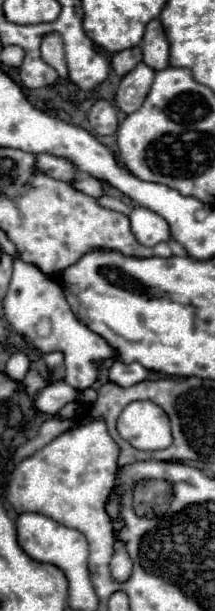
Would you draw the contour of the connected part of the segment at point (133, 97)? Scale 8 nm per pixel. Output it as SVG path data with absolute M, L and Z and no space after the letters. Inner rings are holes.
M139 62L127 76L123 76L123 80L117 88L117 94L115 94L117 108L123 110L125 114L135 112L143 104L149 88L151 88L153 74L155 74L153 68Z

